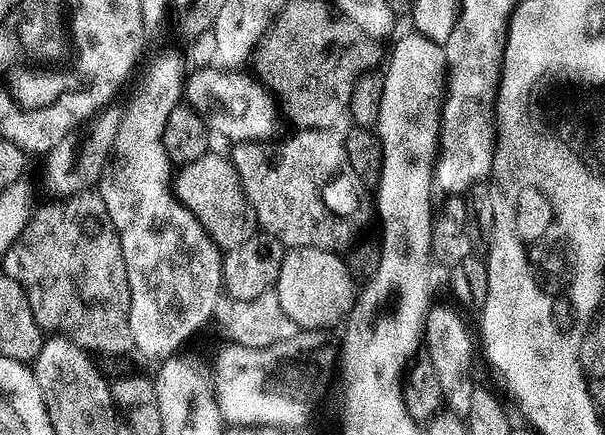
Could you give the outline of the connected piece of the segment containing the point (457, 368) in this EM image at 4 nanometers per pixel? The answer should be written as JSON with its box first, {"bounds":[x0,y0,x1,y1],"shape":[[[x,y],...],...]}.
{"bounds":[423,305,475,419],"shape":[[[430,305],[425,317],[423,350],[435,367],[435,376],[439,376],[439,388],[443,388],[443,400],[448,413],[468,419],[471,412],[471,392],[475,385],[472,374],[473,336],[468,324],[451,307],[437,305]]]}

